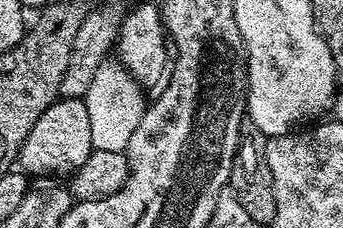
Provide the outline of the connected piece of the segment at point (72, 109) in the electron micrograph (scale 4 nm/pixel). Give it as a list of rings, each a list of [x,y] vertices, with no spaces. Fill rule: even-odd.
[[[62,97],[48,106],[45,113],[35,122],[34,129],[27,135],[18,152],[17,162],[25,174],[34,177],[47,172],[68,177],[86,163],[86,158],[93,149],[90,118],[83,99]]]

